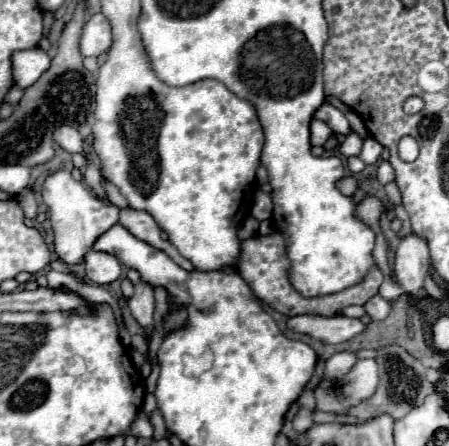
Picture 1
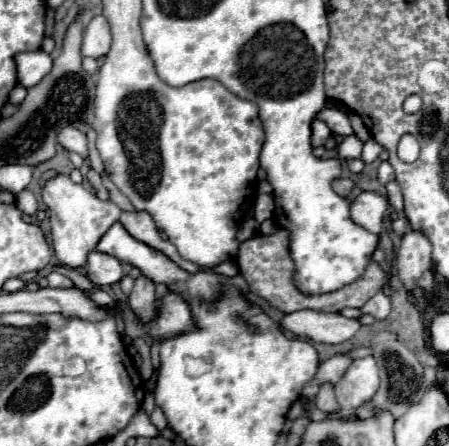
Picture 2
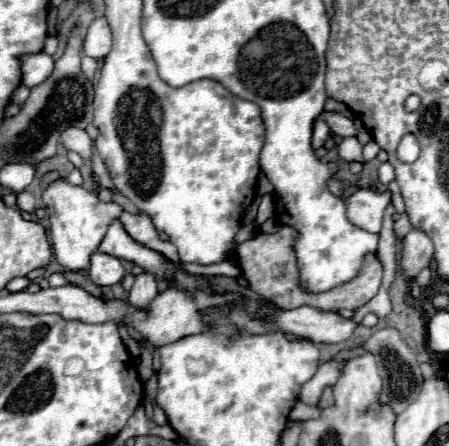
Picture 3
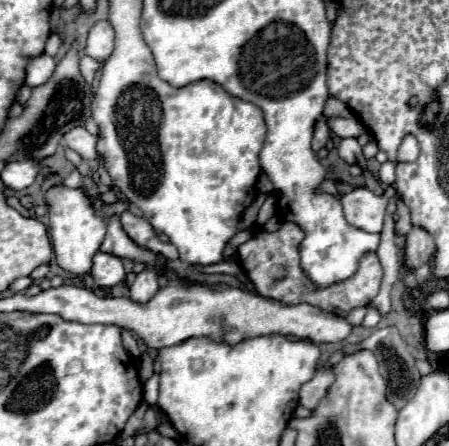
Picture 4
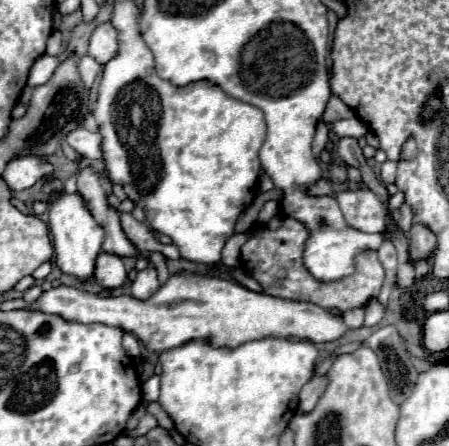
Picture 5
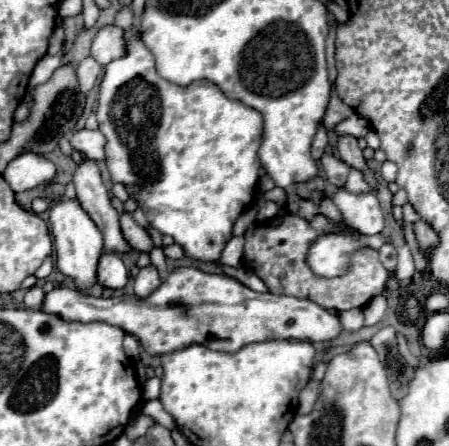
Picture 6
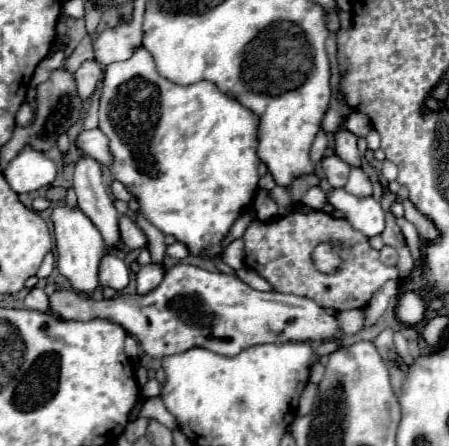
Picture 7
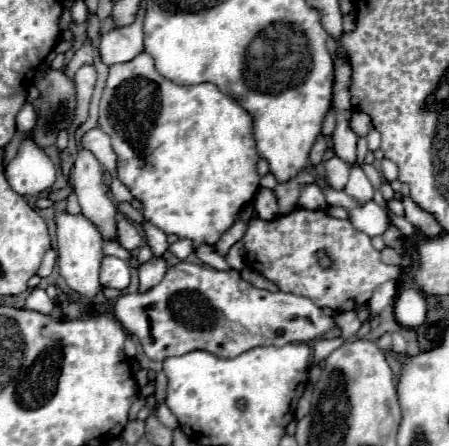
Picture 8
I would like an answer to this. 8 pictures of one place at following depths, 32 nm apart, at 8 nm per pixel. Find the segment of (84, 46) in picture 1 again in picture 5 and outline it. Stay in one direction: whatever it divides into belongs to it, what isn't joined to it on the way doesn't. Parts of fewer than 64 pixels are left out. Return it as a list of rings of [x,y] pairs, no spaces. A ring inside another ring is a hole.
[[[110,22],[98,24],[90,36],[88,56],[92,56],[100,64],[106,64],[110,58],[116,56],[116,52],[118,52],[116,30],[110,26]]]

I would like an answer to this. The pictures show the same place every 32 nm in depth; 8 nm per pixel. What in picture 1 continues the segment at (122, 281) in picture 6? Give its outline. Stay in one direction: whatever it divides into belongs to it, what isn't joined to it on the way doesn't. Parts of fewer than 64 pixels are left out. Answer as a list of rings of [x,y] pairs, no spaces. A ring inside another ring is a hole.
[[[90,250],[84,256],[84,264],[86,264],[86,276],[92,282],[98,282],[98,284],[114,282],[122,272],[120,262],[116,260],[116,256],[108,254],[108,252]]]

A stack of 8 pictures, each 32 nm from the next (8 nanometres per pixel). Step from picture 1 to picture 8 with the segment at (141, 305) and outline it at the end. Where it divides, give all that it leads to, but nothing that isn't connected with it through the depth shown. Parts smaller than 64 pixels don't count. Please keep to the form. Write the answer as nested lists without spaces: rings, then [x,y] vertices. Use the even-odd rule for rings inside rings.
[[[152,258],[150,262],[142,264],[138,270],[138,278],[140,278],[140,292],[146,292],[148,288],[154,288],[166,272],[166,260],[164,258]]]

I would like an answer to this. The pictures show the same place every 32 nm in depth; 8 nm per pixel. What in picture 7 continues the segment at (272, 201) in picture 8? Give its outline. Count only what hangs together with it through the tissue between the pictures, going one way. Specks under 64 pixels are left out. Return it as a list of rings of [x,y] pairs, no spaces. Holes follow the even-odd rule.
[[[260,190],[256,194],[256,200],[254,200],[254,208],[256,208],[256,218],[258,220],[264,220],[264,222],[270,222],[278,216],[278,206],[274,200],[268,198],[268,192]]]

